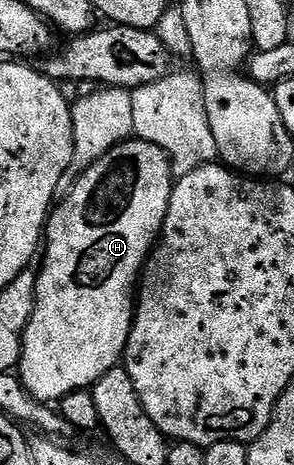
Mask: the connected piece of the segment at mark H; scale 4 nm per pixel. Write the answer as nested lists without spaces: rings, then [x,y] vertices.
[[[128,139],[119,145],[114,145],[109,151],[105,151],[93,167],[89,167],[79,176],[73,191],[69,191],[67,197],[62,198],[52,208],[50,217],[47,218],[45,230],[45,248],[41,253],[43,266],[37,269],[37,287],[35,288],[35,310],[27,324],[27,330],[23,336],[23,354],[19,357],[17,376],[23,382],[23,386],[31,392],[31,396],[44,403],[58,403],[73,391],[78,389],[90,389],[109,371],[114,365],[124,360],[127,351],[127,340],[131,334],[131,325],[135,321],[135,307],[137,304],[137,286],[141,281],[141,274],[148,257],[151,256],[162,232],[163,224],[169,211],[171,202],[171,190],[173,188],[173,170],[171,160],[159,147],[148,141]]]

